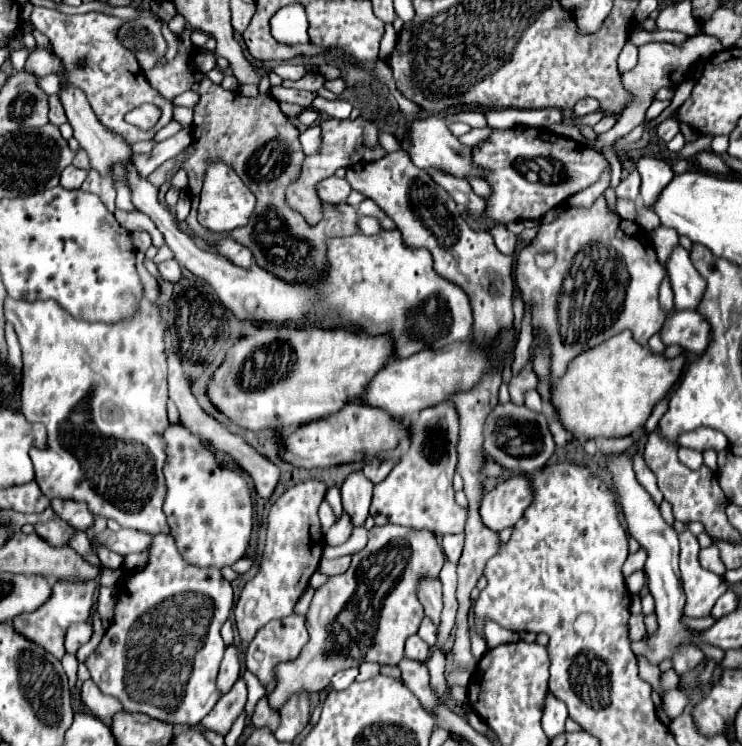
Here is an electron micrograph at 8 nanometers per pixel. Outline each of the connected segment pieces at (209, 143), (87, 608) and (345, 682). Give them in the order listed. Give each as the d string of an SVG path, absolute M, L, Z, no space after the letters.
M187 27L181 35L177 35L179 51L177 55L167 61L161 67L153 67L145 71L147 83L159 91L165 99L173 99L183 91L195 91L199 95L199 101L195 105L193 115L193 145L195 151L191 155L185 152L171 158L159 166L148 180L160 187L165 181L169 181L178 169L182 168L188 175L189 191L191 197L191 211L197 209L200 201L200 192L203 186L203 175L209 161L221 157L225 163L235 167L237 175L245 181L245 185L257 195L257 207L249 221L249 225L225 233L225 237L235 239L237 243L249 247L253 251L255 261L271 271L273 275L285 279L285 281L311 281L317 279L317 275L325 269L325 239L327 237L345 237L359 233L357 229L357 211L355 207L347 203L329 205L325 207L325 217L317 225L309 227L305 219L295 213L285 203L285 189L291 181L299 177L299 167L303 161L303 149L299 145L299 131L297 127L285 117L277 105L277 101L271 95L259 95L259 97L245 97L239 95L239 91L225 91L221 85L215 85L205 73L201 73L195 67L193 53L197 47L191 43L191 29Z
M57 579L53 581L53 595L43 603L43 607L39 607L33 613L25 613L25 615L17 615L17 619L13 619L13 629L19 635L25 635L31 643L37 643L39 647L43 647L45 651L49 651L53 657L61 659L65 655L65 633L69 629L69 625L73 623L83 623L91 617L91 609L93 609L93 597L95 591L99 589L99 583L93 579L89 581L63 581Z
M347 669L347 671L341 671L341 673L337 673L333 679L331 679L331 683L333 683L333 689L347 689L353 681L355 681L355 677L357 677L357 673L359 673L359 669Z

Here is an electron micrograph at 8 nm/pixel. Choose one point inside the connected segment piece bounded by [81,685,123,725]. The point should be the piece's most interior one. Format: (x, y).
(103, 708)

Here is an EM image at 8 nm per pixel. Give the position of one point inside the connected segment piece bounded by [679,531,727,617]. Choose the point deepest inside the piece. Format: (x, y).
(702, 588)

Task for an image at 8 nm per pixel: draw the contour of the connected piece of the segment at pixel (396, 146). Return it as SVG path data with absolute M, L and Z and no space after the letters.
M385 131L381 132L379 142L386 152L393 152L401 149L400 141L395 138L394 135Z

